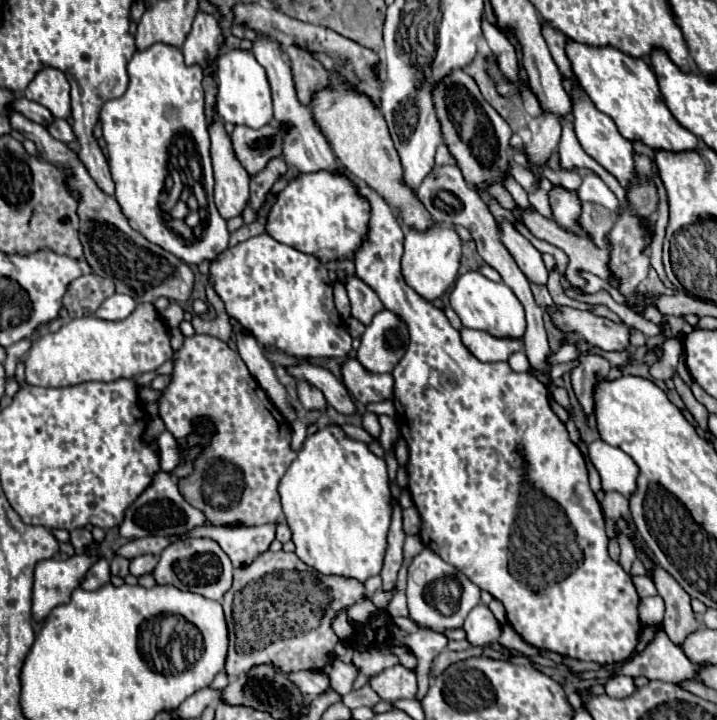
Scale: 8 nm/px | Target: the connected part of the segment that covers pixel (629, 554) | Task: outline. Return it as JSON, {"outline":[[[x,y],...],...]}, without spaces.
{"outline":[[[617,531],[617,539],[619,539],[619,545],[621,545],[619,563],[621,563],[621,567],[623,567],[625,571],[629,571],[629,569],[631,569],[631,563],[635,561],[635,549],[633,549],[631,541],[629,541],[623,533],[619,533],[619,531]]]}

